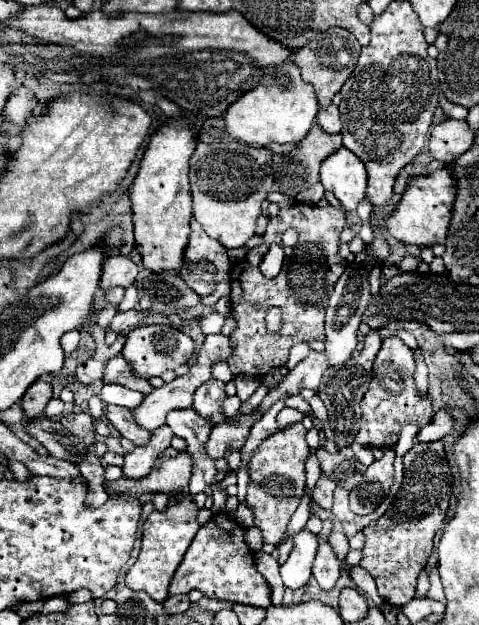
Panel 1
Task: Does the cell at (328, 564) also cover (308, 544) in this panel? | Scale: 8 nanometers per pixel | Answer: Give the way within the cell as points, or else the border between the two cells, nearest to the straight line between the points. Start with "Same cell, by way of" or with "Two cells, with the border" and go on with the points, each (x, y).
Two cells, with the border (312, 579), (312, 568), (318, 551), (319, 537)

